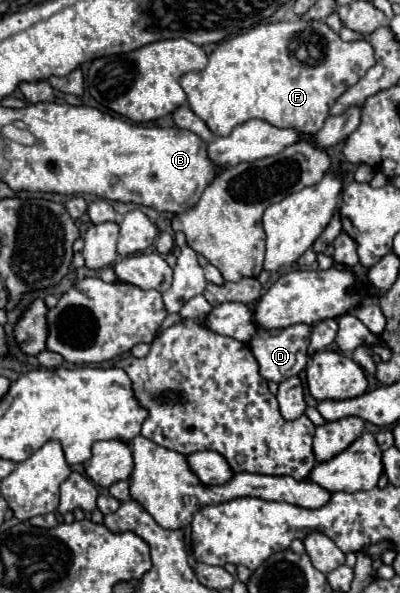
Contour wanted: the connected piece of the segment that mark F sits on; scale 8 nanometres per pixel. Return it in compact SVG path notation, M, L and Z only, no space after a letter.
M299 18L295 22L261 24L245 34L217 44L203 72L189 72L179 82L187 92L191 110L215 136L227 136L235 126L253 118L265 120L275 128L293 128L301 134L315 134L329 116L333 102L349 86L359 82L373 64L373 48L367 40L343 42L325 22L305 22Z

